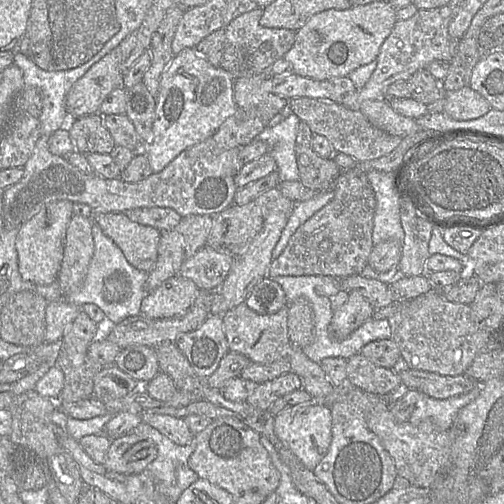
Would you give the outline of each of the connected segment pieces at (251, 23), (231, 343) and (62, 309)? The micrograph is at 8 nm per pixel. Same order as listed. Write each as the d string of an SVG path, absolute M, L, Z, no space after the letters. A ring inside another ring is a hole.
M258 7L234 18L225 27L225 43L220 67L233 78L254 74L270 74L272 64L282 58L293 46L294 30L284 28L265 28L259 24L263 10Z
M243 303L225 312L222 319L229 351L246 356L252 363L263 365L287 357L291 347L287 326L288 305L275 314L262 315Z
M65 300L48 302L46 308L45 342L60 342L68 326L80 312L80 307Z

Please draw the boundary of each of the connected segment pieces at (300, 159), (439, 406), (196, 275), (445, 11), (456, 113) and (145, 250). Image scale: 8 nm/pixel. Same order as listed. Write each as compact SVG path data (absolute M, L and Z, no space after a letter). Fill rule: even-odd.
M304 122L296 129L295 154L300 181L311 190L329 191L342 170L333 158L322 158L312 148L314 133Z
M475 382L475 387L468 393L447 399L435 399L421 392L409 422L417 425L422 420L429 419L438 428L448 430L453 425L459 410L478 396L480 385L480 382Z
M205 246L180 268L179 276L191 279L200 290L217 290L228 275L234 257Z
M449 5L435 9L418 9L417 12L406 20L397 20L391 33L382 43L377 56L377 66L367 83L350 98L350 104L344 105L353 110L359 110L361 104L367 100L384 99L388 86L397 81L407 81L418 70L427 68L435 60L451 61L456 53L457 40L449 35L449 21L451 8Z
M465 86L455 91L445 92L444 99L441 102L441 110L456 120L471 120L481 117L491 108L489 102L470 86Z
M94 213L92 219L135 268L150 272L156 264L162 232L132 221L126 213Z

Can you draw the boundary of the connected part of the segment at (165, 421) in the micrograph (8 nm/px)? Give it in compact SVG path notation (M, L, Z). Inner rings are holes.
M151 411L142 412L141 418L142 422L157 429L177 445L189 445L195 439L195 435L189 430L183 418L153 413Z

